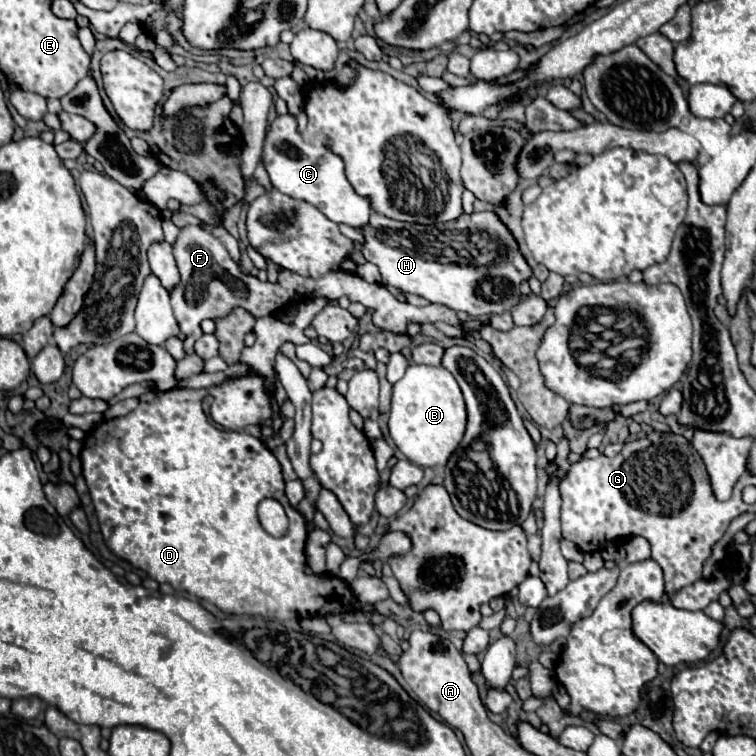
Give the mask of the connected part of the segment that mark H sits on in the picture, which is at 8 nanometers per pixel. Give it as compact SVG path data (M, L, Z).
M373 212L361 234L365 238L361 254L379 268L383 286L417 294L451 310L463 310L473 318L509 312L521 298L521 280L531 272L511 232L493 212L463 214L459 220L433 226L397 222Z

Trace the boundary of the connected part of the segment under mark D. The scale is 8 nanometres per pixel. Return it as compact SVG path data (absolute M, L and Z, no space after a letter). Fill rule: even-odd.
M247 376L243 380L229 380L208 389L175 388L161 392L151 402L139 402L139 406L127 416L105 420L87 432L80 453L82 476L87 482L94 510L97 510L107 548L121 560L147 572L159 584L167 582L175 590L213 602L225 614L263 616L283 622L357 608L371 610L371 604L361 604L343 580L329 574L315 576L309 570L303 554L307 528L303 524L303 516L299 516L285 498L285 480L273 452L249 434L221 430L207 420L201 400L211 396L217 388L239 390L239 384L251 390L251 398L265 400L265 406L271 406L271 396L264 391L263 378ZM263 498L273 498L285 506L289 518L287 536L273 538L259 524L257 504ZM327 598L331 598L337 608L323 608Z

